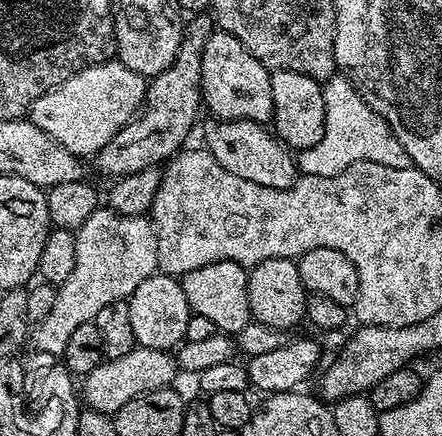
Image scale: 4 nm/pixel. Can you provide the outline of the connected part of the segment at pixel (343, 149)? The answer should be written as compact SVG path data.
M335 73L331 79L325 80L322 92L324 137L320 137L320 141L307 151L297 152L296 162L302 175L332 177L360 161L376 161L376 165L389 167L411 166L408 153L395 137L394 130L368 106L345 75Z

